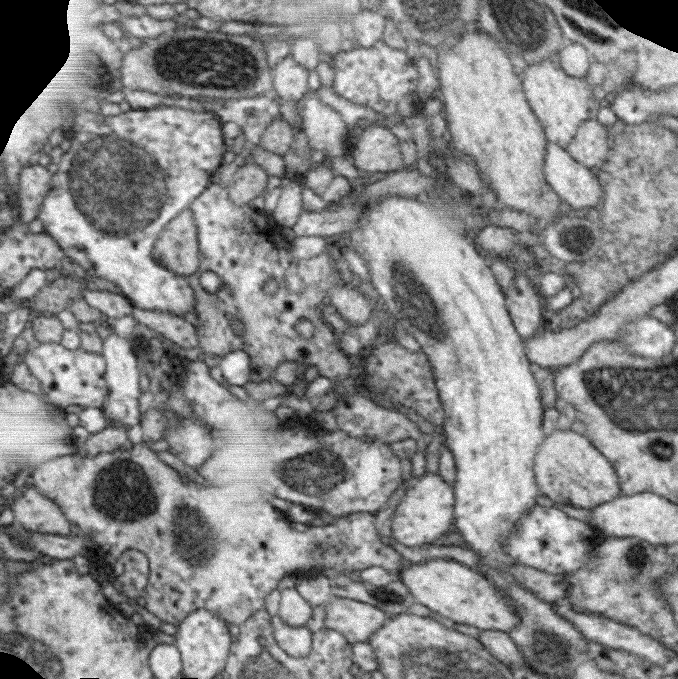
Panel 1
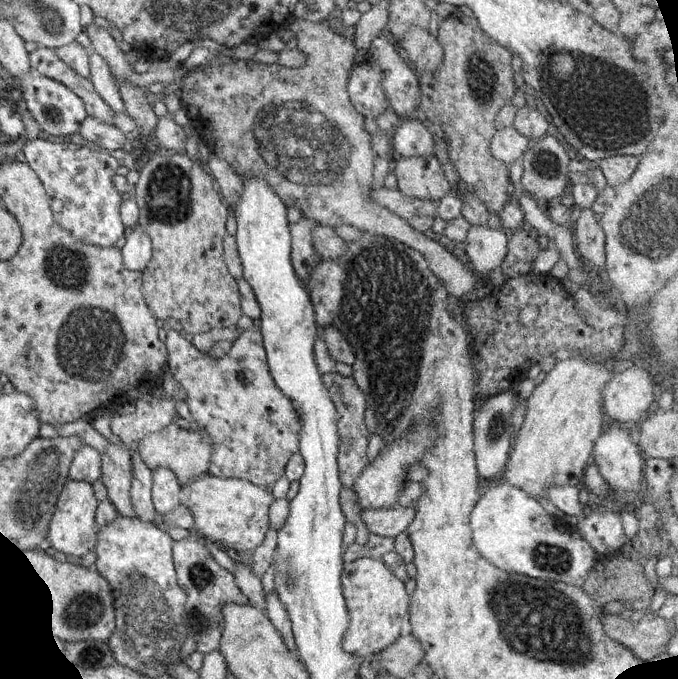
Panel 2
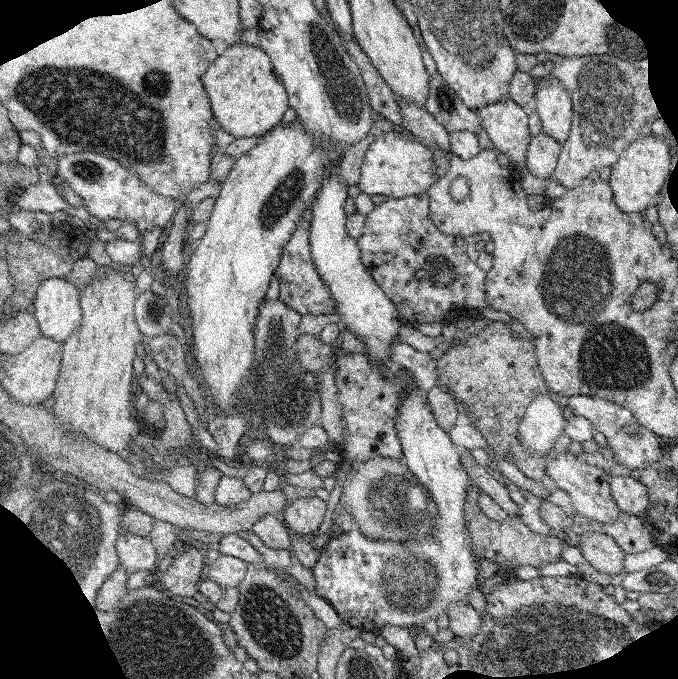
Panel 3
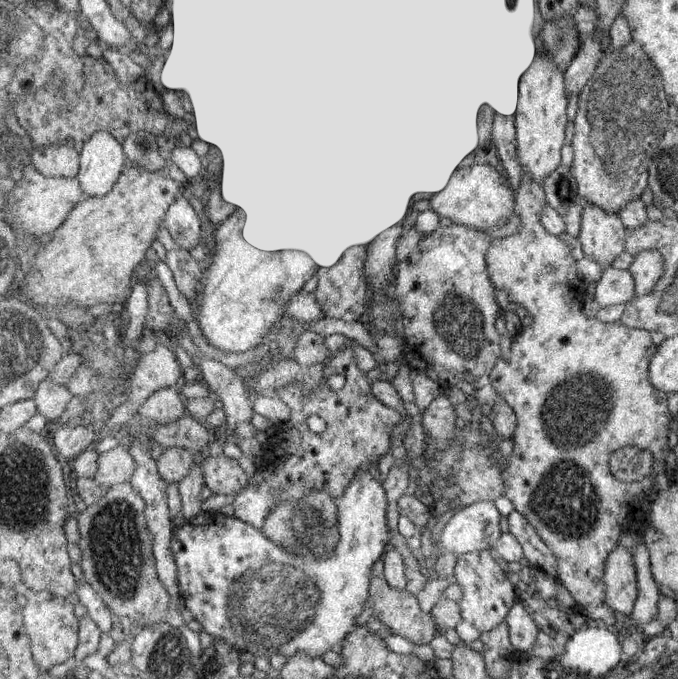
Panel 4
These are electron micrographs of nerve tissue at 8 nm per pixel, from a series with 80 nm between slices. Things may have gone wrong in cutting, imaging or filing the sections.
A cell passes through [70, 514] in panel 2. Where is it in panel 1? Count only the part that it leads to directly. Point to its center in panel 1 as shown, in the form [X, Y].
[297, 644]

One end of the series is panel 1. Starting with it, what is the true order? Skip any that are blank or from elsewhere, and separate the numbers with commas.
1, 4, 3, 2

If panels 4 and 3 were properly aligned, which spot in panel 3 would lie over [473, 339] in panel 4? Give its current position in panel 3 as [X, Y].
[456, 277]

